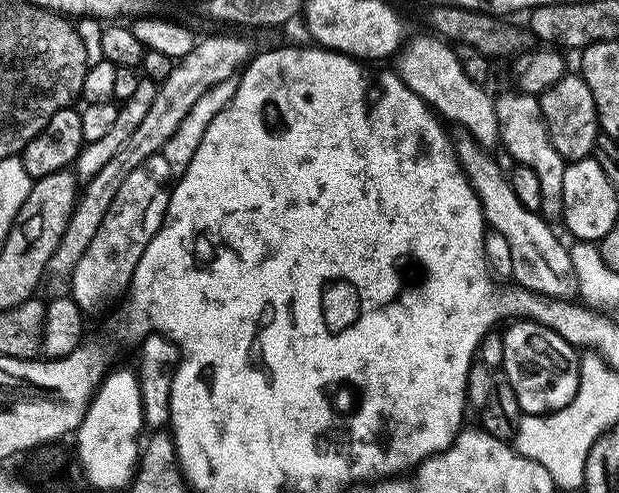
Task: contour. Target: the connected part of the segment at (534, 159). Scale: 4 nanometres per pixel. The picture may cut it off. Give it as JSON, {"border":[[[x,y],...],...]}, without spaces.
{"border":[[[536,95],[497,96],[494,99],[494,112],[498,122],[498,142],[515,159],[517,166],[532,169],[540,181],[540,197],[542,198],[541,214],[547,220],[558,221],[562,217],[562,198],[564,197],[564,169],[567,160],[563,159],[550,140],[550,134],[544,121],[542,100]]]}

